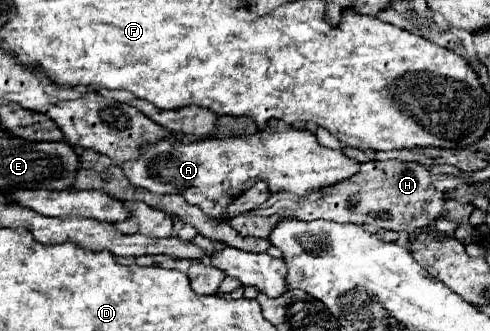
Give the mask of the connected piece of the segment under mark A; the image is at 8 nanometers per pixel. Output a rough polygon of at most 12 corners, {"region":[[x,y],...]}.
{"region":[[270,124],[250,138],[178,138],[124,164],[134,186],[224,218],[264,180],[308,196],[358,174],[316,134]]}

